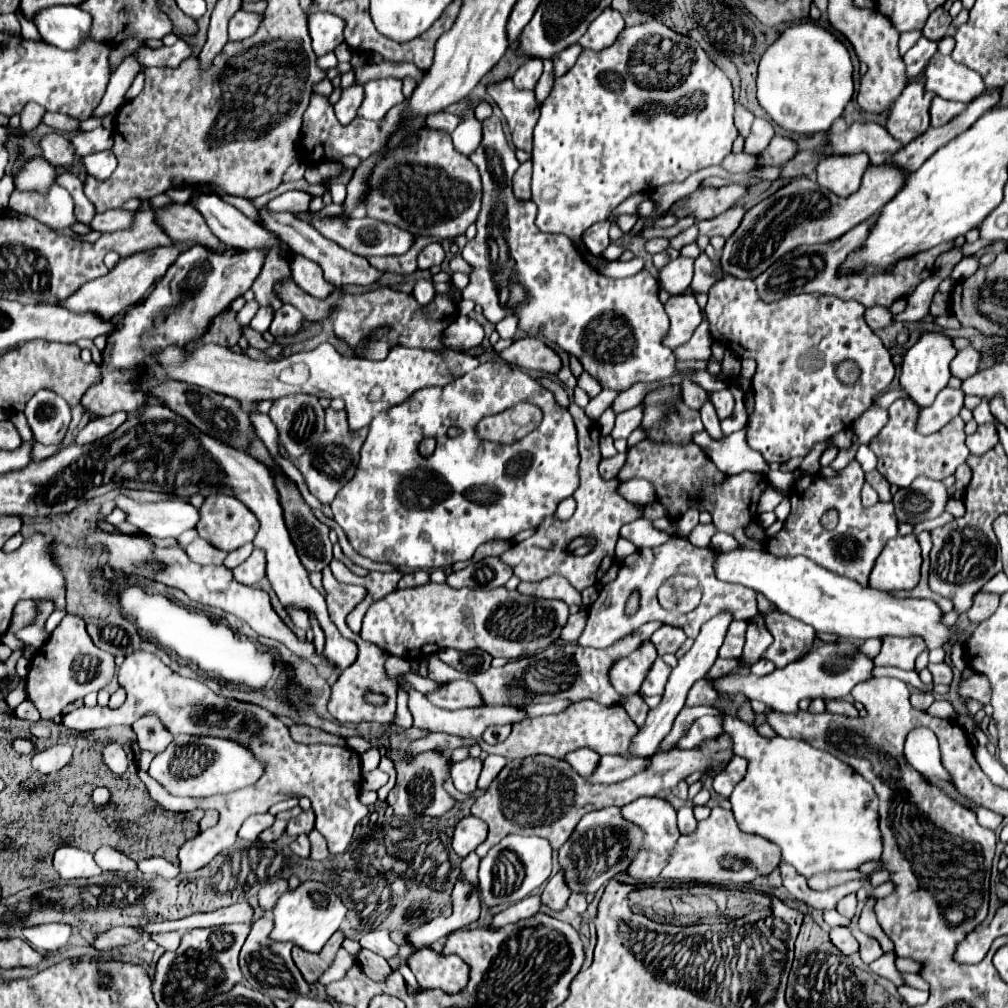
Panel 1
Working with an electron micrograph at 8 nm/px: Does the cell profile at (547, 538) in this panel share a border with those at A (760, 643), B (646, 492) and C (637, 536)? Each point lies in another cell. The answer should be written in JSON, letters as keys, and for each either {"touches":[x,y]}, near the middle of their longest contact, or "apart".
{"A":"apart","B":{"touches":[625,498]},"C":{"touches":[626,524]}}

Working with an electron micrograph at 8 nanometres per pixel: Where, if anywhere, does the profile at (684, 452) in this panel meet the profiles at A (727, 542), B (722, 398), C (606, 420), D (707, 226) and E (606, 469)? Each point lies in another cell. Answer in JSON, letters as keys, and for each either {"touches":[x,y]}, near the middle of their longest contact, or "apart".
{"A":{"touches":[732,535]},"B":"apart","C":"apart","D":"apart","E":{"touches":[622,466]}}

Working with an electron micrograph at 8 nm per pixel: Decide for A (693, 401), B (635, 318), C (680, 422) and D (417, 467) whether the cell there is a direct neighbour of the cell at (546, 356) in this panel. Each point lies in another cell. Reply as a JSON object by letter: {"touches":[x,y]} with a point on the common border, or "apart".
{"A":"apart","B":{"touches":[538,338]},"C":"apart","D":{"touches":[513,365]}}

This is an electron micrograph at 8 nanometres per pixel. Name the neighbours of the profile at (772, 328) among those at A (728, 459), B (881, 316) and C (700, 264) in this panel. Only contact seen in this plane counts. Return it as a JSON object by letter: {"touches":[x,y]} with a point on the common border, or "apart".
{"A":{"touches":[755,449]},"B":{"touches":[866,322]},"C":{"touches":[716,283]}}

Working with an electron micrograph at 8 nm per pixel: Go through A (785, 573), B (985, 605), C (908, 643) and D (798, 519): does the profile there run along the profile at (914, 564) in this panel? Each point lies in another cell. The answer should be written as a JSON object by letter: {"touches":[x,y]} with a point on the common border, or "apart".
{"A":{"touches":[880,589]},"B":"apart","C":"apart","D":{"touches":[877,557]}}

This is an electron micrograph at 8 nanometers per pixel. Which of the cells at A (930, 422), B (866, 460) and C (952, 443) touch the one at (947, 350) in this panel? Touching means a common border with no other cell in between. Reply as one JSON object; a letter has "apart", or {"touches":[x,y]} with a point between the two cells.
{"A":{"touches":[935,398]},"B":"apart","C":{"touches":[914,401]}}

